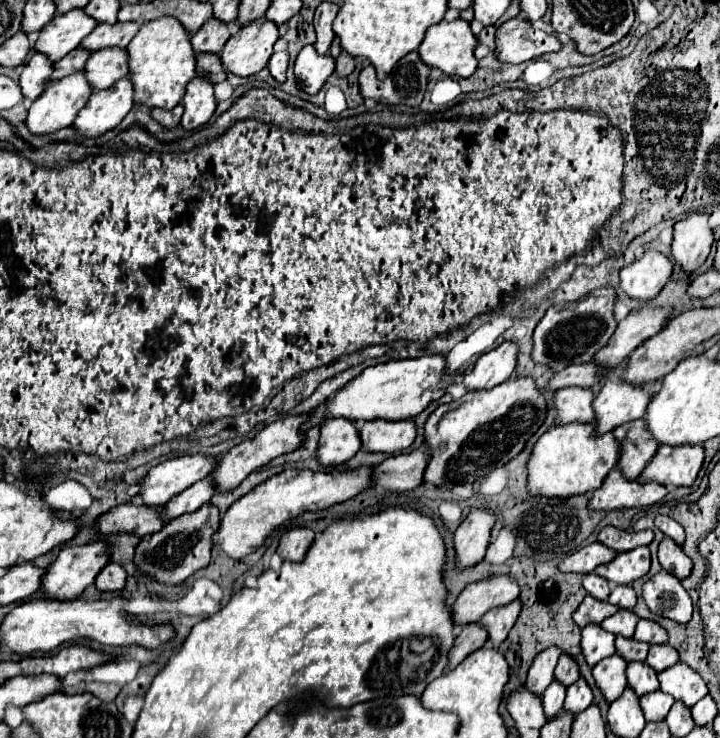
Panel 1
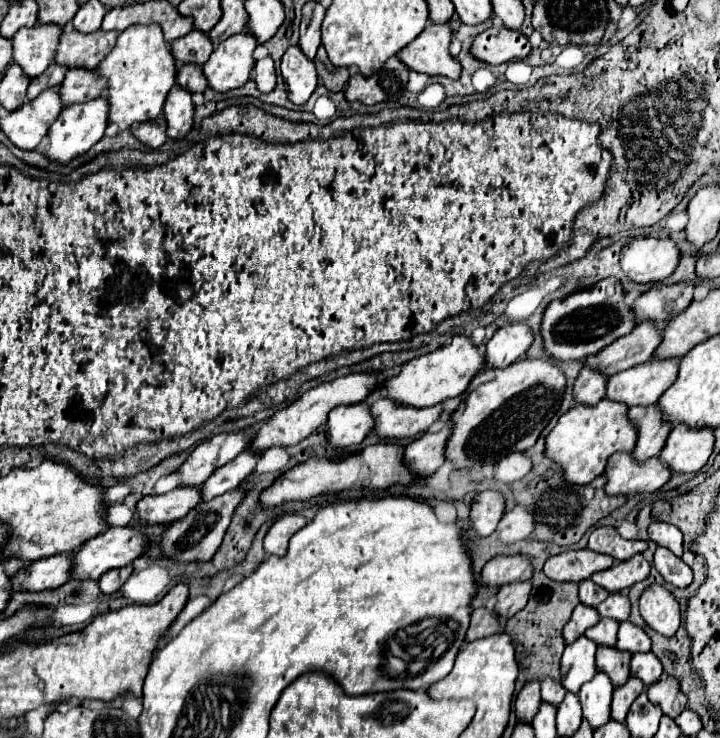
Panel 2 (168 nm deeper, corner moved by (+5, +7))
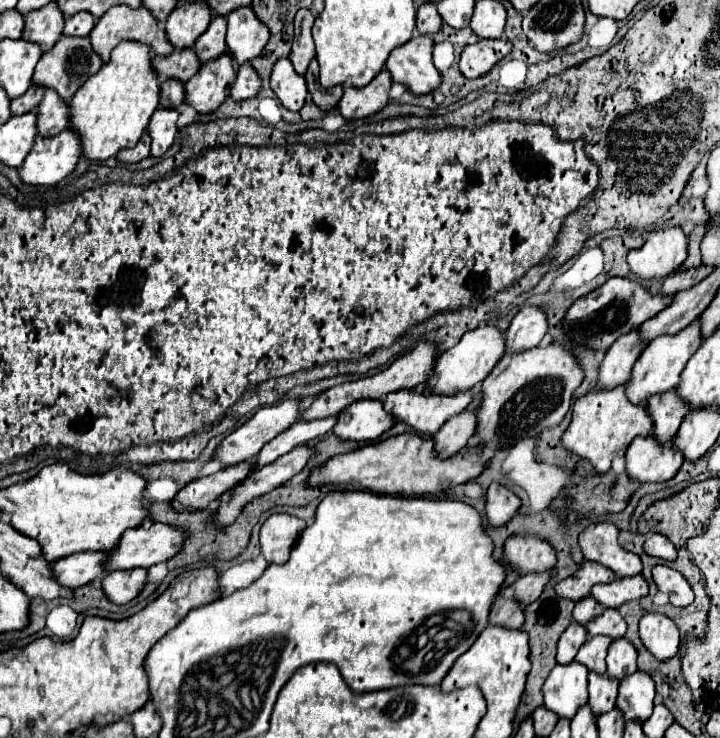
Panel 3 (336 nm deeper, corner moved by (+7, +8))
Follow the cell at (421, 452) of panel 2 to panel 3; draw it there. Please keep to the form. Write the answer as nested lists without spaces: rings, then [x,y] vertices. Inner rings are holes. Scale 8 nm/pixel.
[[[466,409],[460,415],[448,419],[444,427],[434,435],[436,451],[440,453],[442,459],[452,457],[462,447],[466,447],[466,443],[474,433],[476,433],[476,411]]]

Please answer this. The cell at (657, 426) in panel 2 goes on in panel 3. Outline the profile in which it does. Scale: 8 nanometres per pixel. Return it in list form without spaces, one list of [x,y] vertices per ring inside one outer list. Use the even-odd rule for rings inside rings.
[[[676,389],[660,393],[660,395],[652,395],[648,399],[648,411],[654,419],[654,437],[660,443],[666,443],[672,439],[672,435],[676,435],[684,415],[690,411],[688,403],[684,403],[680,399],[680,395],[676,393]]]

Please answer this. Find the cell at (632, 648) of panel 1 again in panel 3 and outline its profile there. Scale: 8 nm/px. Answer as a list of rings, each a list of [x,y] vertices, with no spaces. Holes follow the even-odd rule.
[[[588,675],[588,705],[594,717],[600,717],[602,713],[608,713],[614,709],[616,703],[616,691],[618,683],[614,679],[608,679],[608,675]]]

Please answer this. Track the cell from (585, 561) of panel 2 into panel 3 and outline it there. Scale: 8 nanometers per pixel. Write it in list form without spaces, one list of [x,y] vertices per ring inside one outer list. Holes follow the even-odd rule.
[[[584,561],[584,565],[572,577],[568,577],[556,585],[556,593],[564,599],[580,601],[590,595],[590,589],[596,583],[612,583],[612,579],[616,579],[616,575],[612,571],[608,571],[608,567],[604,567],[600,563]]]

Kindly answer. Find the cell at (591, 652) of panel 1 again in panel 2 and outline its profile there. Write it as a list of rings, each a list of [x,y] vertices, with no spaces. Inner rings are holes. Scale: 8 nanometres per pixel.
[[[578,636],[574,644],[568,644],[562,656],[562,684],[570,692],[578,692],[584,682],[588,682],[596,668],[594,668],[594,656],[596,648],[592,640],[586,640],[586,636]]]

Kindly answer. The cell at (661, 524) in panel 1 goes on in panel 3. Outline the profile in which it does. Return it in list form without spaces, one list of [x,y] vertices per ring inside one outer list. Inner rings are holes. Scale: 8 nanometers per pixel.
[[[654,533],[650,539],[646,539],[644,553],[650,555],[650,557],[664,559],[664,561],[674,561],[676,559],[676,547],[664,535],[658,535],[658,533]]]

